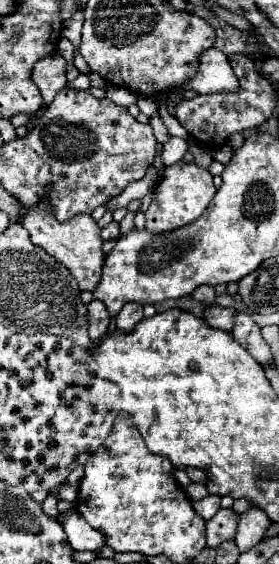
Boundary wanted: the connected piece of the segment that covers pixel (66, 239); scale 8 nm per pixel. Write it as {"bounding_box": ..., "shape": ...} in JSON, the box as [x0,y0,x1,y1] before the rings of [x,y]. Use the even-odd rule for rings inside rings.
{"bounding_box":[17,199,105,291],"shape":[[[41,199],[33,207],[25,207],[25,211],[17,223],[29,231],[31,241],[37,247],[43,247],[57,263],[65,265],[71,271],[71,275],[77,279],[81,291],[93,291],[95,289],[95,283],[99,283],[105,253],[101,251],[103,239],[99,235],[99,227],[91,219],[91,215],[75,215],[75,217],[61,223],[53,215],[53,205],[45,199]]]}

